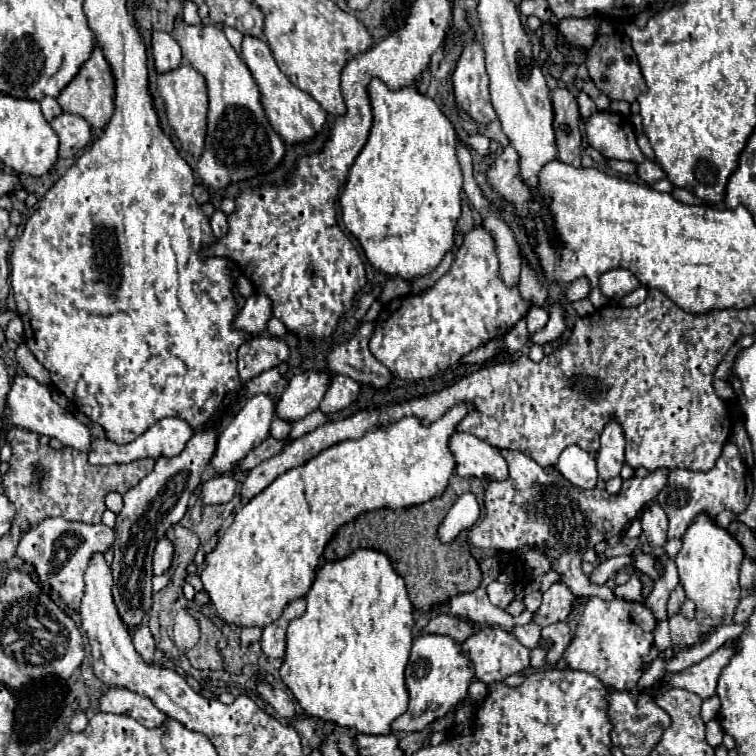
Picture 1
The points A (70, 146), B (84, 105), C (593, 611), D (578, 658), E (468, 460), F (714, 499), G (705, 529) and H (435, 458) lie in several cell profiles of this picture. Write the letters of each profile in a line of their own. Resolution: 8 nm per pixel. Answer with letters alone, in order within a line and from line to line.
A
B
C D
E
F
G
H

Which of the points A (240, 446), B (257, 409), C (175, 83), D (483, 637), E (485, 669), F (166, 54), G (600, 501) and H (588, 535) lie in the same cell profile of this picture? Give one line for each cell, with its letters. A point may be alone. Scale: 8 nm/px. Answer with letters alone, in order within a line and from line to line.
A B
C
D E
F
G H

